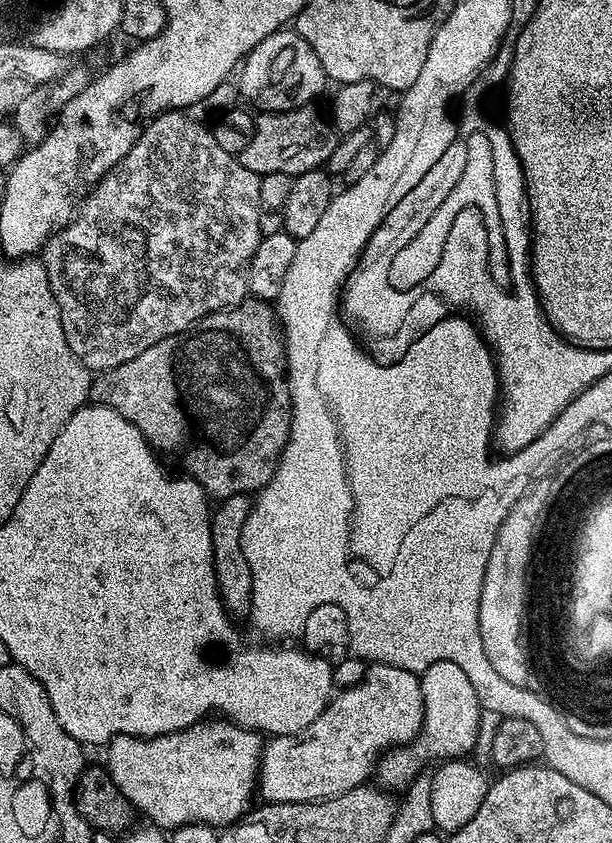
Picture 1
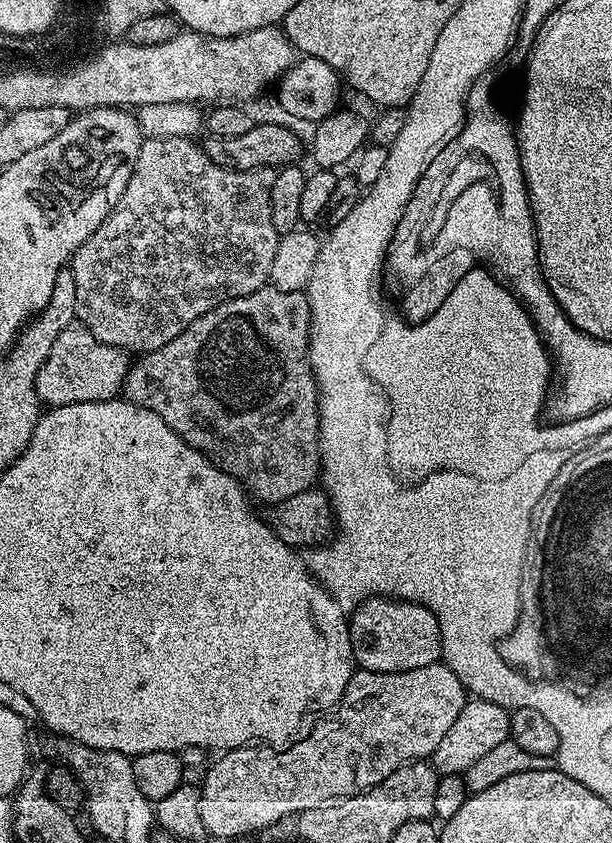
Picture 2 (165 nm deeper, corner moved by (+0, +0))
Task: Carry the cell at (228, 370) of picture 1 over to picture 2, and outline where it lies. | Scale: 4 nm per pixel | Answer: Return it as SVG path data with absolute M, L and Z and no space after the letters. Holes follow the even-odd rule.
M265 286L254 290L254 294L246 294L228 300L214 310L202 314L202 318L198 318L193 324L186 326L186 330L182 330L182 334L178 334L170 342L166 342L166 346L158 346L158 350L143 353L137 359L140 361L137 364L135 361L129 367L122 389L123 399L158 414L158 418L162 418L162 422L166 422L166 426L170 426L170 430L174 430L174 434L178 434L178 438L185 440L190 447L201 452L210 463L221 468L226 474L230 474L239 484L243 484L257 501L259 501L258 499L265 500L265 505L268 506L285 502L294 494L311 489L322 472L320 466L320 395L316 389L316 379L308 357L308 335L311 321L308 297L304 292L291 292Z

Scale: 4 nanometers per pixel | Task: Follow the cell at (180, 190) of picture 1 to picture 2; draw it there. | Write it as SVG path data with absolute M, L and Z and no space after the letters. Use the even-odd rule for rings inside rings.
M186 137L145 139L122 198L72 256L76 320L106 346L118 346L129 354L153 352L182 334L202 314L228 300L254 294L269 283L270 266L281 238L270 222L270 186L274 186L277 169L237 172L223 168L196 142Z

